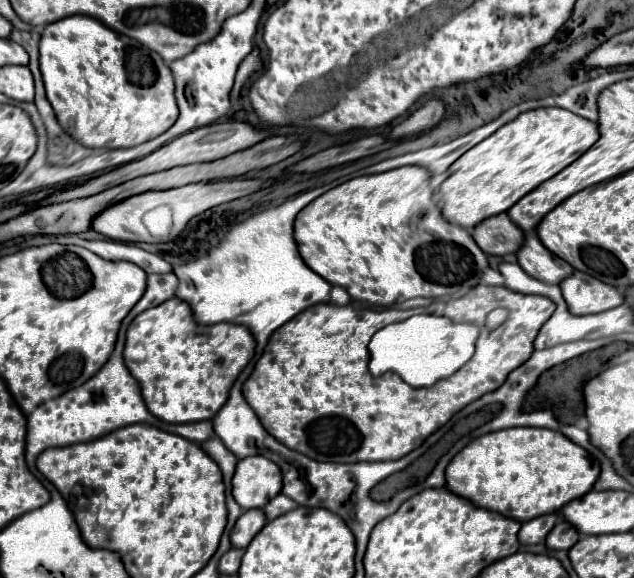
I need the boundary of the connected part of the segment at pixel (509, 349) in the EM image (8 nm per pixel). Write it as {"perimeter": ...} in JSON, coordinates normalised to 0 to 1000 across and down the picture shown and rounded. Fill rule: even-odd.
{"perimeter":[[[752,493],[737,510],[711,521],[686,521],[677,531],[658,535],[607,535],[607,538],[573,538],[566,548],[566,535],[554,528],[525,528],[525,524],[503,524],[487,531],[484,538],[472,542],[465,552],[440,566],[412,621],[405,625],[396,652],[383,663],[383,683],[393,704],[405,715],[412,735],[446,770],[462,780],[472,780],[497,798],[532,798],[532,801],[566,801],[566,798],[614,798],[629,794],[651,777],[658,777],[677,753],[683,753],[692,739],[699,739],[721,711],[737,704],[740,697],[752,694],[765,680],[787,673],[800,649],[825,631],[844,607],[841,590],[853,569],[853,562],[872,545],[875,524],[856,510],[828,510],[812,507],[800,497],[771,497]],[[793,531],[803,538],[797,559],[784,569],[768,569],[765,552],[768,545]],[[655,542],[686,542],[711,548],[724,559],[746,559],[759,569],[759,583],[752,587],[749,614],[711,652],[680,666],[680,670],[648,670],[629,656],[623,645],[607,645],[601,652],[588,652],[582,642],[582,590],[585,583],[604,569],[604,562],[636,555]]]}

